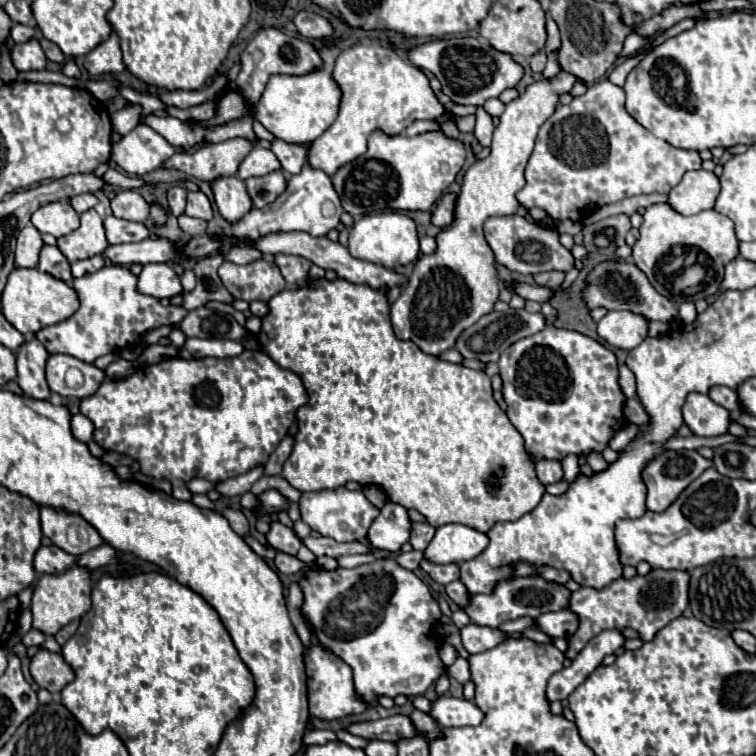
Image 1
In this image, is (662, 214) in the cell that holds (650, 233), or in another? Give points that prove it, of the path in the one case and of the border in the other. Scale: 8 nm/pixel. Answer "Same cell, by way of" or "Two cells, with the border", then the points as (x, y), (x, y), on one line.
Same cell, by way of (660, 224)

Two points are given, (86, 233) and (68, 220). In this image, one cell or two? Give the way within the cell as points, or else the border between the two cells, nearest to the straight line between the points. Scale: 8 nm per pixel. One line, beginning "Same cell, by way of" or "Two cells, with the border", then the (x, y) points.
Two cells, with the border (57, 239), (59, 239), (61, 236), (71, 234), (71, 232), (74, 232), (75, 230), (77, 230), (77, 228), (79, 228), (80, 215)

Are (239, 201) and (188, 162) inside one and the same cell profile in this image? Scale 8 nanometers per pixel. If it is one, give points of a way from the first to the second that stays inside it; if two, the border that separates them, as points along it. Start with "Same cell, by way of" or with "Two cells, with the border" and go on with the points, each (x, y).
Two cells, with the border (211, 184), (215, 182), (215, 180), (218, 180), (219, 178), (236, 175)

